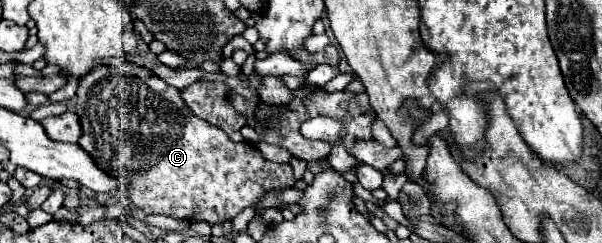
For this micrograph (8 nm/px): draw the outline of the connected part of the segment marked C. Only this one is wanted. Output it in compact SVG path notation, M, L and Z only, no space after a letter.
M123 64L119 68L115 66L95 66L93 70L89 70L83 78L79 78L79 88L77 88L77 116L79 116L79 122L81 122L81 138L79 138L79 146L95 160L95 164L115 176L115 178L123 178L129 182L129 200L145 210L145 214L165 214L165 216L171 216L171 218L177 218L177 220L191 220L191 222L197 222L197 220L205 220L209 226L213 224L221 224L221 222L227 222L227 220L233 220L241 210L253 206L255 202L259 202L267 192L271 192L273 188L293 188L295 186L295 178L293 178L293 168L289 164L275 164L275 162L269 162L261 156L261 152L249 144L249 142L233 142L227 134L223 134L223 130L219 130L217 126L197 118L189 108L187 104L181 100L181 94L177 88L165 84L161 78L157 78L151 70L147 68L141 68L141 66L135 66L135 64Z

